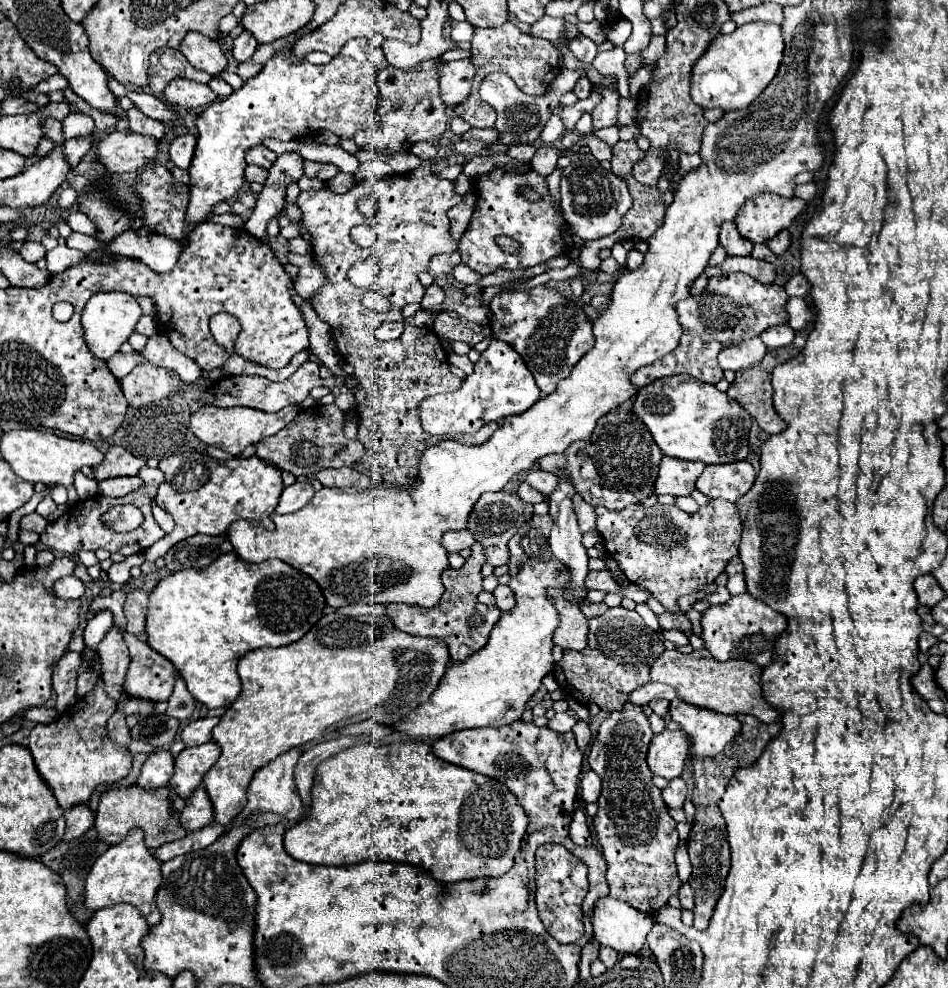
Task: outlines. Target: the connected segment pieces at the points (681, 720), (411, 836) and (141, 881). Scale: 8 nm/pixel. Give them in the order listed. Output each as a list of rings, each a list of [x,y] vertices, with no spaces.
[[[682,699],[670,701],[670,717],[684,729],[694,747],[692,755],[716,757],[740,735],[740,721],[734,715],[722,715],[704,707],[692,707]]]
[[[400,741],[400,743],[390,743],[382,747],[374,747],[370,743],[366,745],[354,745],[350,749],[340,751],[332,759],[326,759],[316,767],[316,777],[314,777],[314,787],[312,787],[312,809],[308,819],[302,819],[296,827],[288,829],[284,835],[284,847],[288,855],[292,855],[296,861],[304,861],[310,865],[352,865],[360,863],[366,859],[382,859],[382,861],[404,861],[410,865],[420,865],[422,869],[430,871],[434,879],[440,879],[442,883],[456,883],[456,881],[472,881],[472,879],[482,879],[482,877],[500,877],[504,875],[512,865],[514,865],[514,855],[520,849],[522,837],[526,835],[528,827],[528,815],[526,811],[516,803],[516,797],[508,791],[508,787],[500,785],[500,781],[468,771],[464,767],[440,761],[432,753],[432,747],[424,741]]]
[[[136,827],[128,833],[128,837],[122,843],[112,845],[92,865],[92,871],[86,879],[86,907],[98,911],[116,903],[130,903],[148,919],[150,925],[156,925],[162,919],[156,907],[156,891],[160,889],[160,883],[162,883],[160,861],[146,847],[144,831]]]

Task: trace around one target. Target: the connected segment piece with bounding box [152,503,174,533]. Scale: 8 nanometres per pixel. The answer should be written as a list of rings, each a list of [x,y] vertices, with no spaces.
[[[156,503],[152,505],[152,511],[154,511],[154,517],[156,517],[156,521],[158,521],[160,529],[162,529],[164,533],[170,533],[170,531],[174,529],[174,521],[172,521],[172,517],[170,517],[170,515],[166,515],[166,513],[164,513],[164,509],[156,507]]]

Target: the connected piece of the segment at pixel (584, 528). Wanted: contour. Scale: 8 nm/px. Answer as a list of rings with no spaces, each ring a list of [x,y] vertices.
[[[574,495],[572,497],[572,509],[576,513],[576,519],[578,519],[578,527],[582,533],[588,533],[588,531],[594,531],[596,527],[596,515],[594,515],[594,507],[584,503],[584,499],[580,495]]]

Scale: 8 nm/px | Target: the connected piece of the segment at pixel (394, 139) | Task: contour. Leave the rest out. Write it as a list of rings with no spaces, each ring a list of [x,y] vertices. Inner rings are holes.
[[[430,59],[428,63],[420,63],[410,73],[402,73],[392,65],[384,71],[378,71],[380,97],[376,107],[382,125],[376,131],[358,131],[354,135],[358,149],[370,149],[376,153],[402,153],[418,141],[432,143],[444,135],[448,115],[438,89],[438,67],[442,63],[442,59]]]

